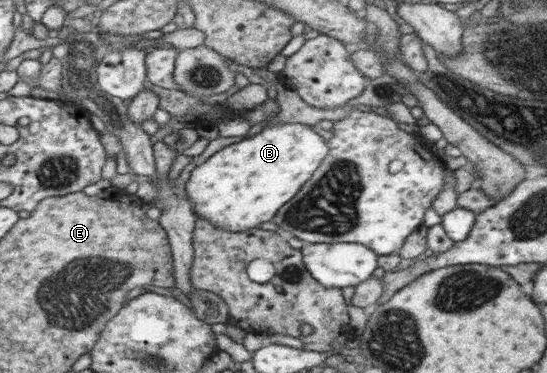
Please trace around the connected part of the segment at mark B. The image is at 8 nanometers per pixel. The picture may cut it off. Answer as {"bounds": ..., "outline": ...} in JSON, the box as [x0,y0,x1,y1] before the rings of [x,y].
{"bounds":[184,124,327,232],"outline":[[[307,124],[264,125],[260,133],[237,143],[225,144],[202,164],[194,167],[189,173],[184,190],[197,218],[204,218],[230,232],[256,228],[263,221],[272,221],[272,215],[279,211],[278,207],[300,191],[302,183],[306,183],[306,179],[314,173],[312,169],[316,169],[326,159],[327,153],[327,142]]]}

